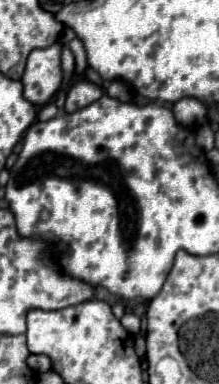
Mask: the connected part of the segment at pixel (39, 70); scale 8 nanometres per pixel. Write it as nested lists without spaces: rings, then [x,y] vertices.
[[[61,43],[29,53],[23,73],[23,95],[33,105],[45,105],[55,95],[63,81],[61,69]]]

